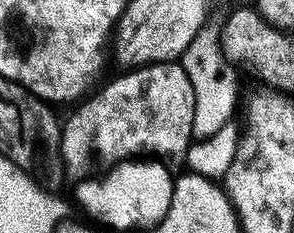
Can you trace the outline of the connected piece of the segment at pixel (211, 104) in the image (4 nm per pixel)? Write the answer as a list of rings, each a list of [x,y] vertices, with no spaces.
[[[213,22],[203,25],[202,29],[197,32],[192,42],[189,43],[189,46],[186,49],[184,55],[180,57],[180,63],[182,69],[184,69],[185,73],[188,74],[189,82],[191,82],[193,93],[196,96],[196,110],[193,112],[193,120],[192,120],[192,132],[193,132],[194,140],[210,138],[210,136],[217,134],[217,132],[221,130],[223,126],[233,121],[234,117],[232,116],[236,110],[236,104],[238,102],[239,105],[240,102],[240,96],[238,100],[238,80],[236,78],[237,69],[235,68],[235,65],[229,62],[229,60],[226,59],[226,57],[223,54],[221,27],[217,23],[213,24]]]

